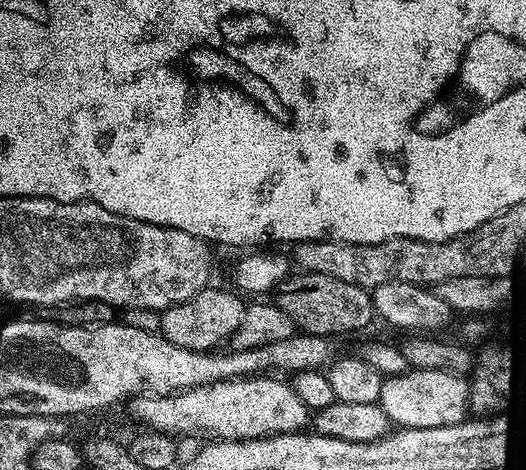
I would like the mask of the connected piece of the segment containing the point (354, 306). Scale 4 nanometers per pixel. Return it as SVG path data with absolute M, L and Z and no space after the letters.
M297 273L295 276L289 277L287 281L279 287L278 293L274 298L275 305L282 308L282 312L286 312L286 316L290 316L290 320L294 320L297 331L313 334L314 336L324 336L334 338L336 334L346 334L348 332L356 332L364 329L375 317L375 310L372 306L371 293L362 289L360 285L349 284L344 280L337 280L332 276L322 276L321 274Z

